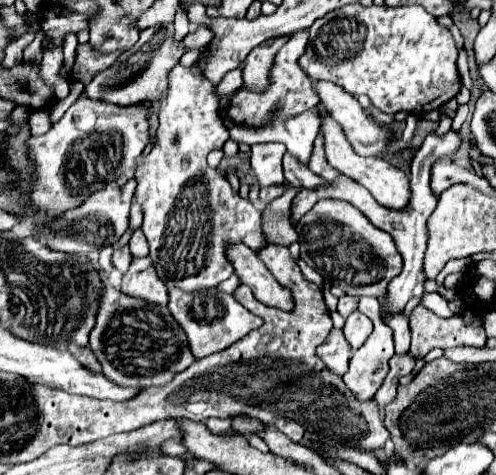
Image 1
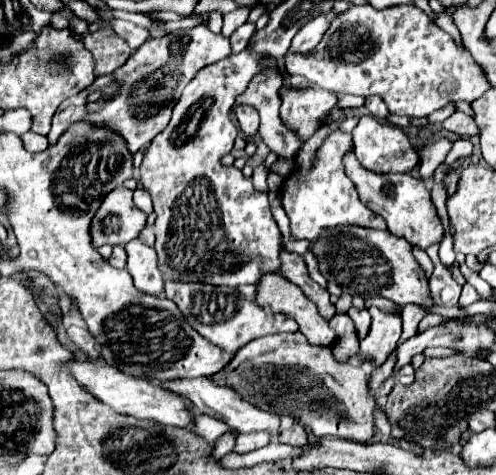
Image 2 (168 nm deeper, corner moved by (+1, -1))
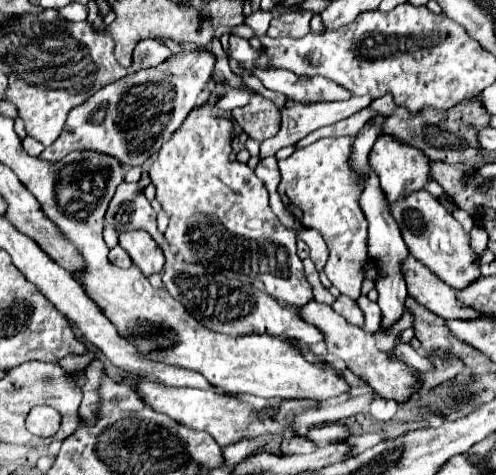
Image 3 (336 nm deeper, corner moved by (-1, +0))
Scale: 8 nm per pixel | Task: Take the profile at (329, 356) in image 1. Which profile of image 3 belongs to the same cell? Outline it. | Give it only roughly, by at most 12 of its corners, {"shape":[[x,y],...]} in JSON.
{"shape":[[341,295],[331,305],[349,323],[363,327],[363,313],[357,303]]}

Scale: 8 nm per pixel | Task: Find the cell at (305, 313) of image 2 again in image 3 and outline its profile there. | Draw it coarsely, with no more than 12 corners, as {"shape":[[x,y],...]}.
{"shape":[[311,299],[297,313],[315,325],[327,361],[343,361],[385,399],[419,391],[413,369],[375,337]]}

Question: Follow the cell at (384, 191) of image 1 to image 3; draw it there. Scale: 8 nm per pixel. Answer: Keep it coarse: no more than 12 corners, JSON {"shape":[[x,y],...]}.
{"shape":[[427,189],[391,201],[409,253],[463,289],[469,237]]}

